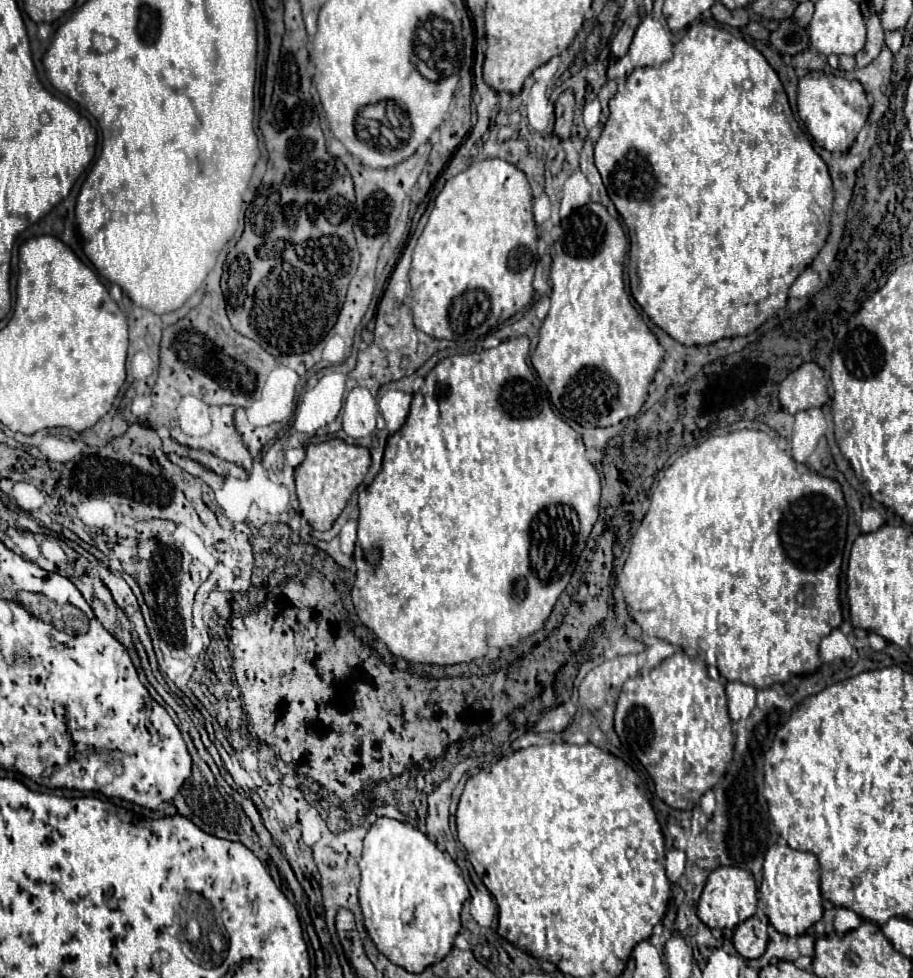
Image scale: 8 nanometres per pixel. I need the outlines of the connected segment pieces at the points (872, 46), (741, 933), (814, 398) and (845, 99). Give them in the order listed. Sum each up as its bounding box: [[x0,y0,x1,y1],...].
[[855,15,883,67],[733,917,767,959],[779,363,829,415],[797,71,869,153]]

